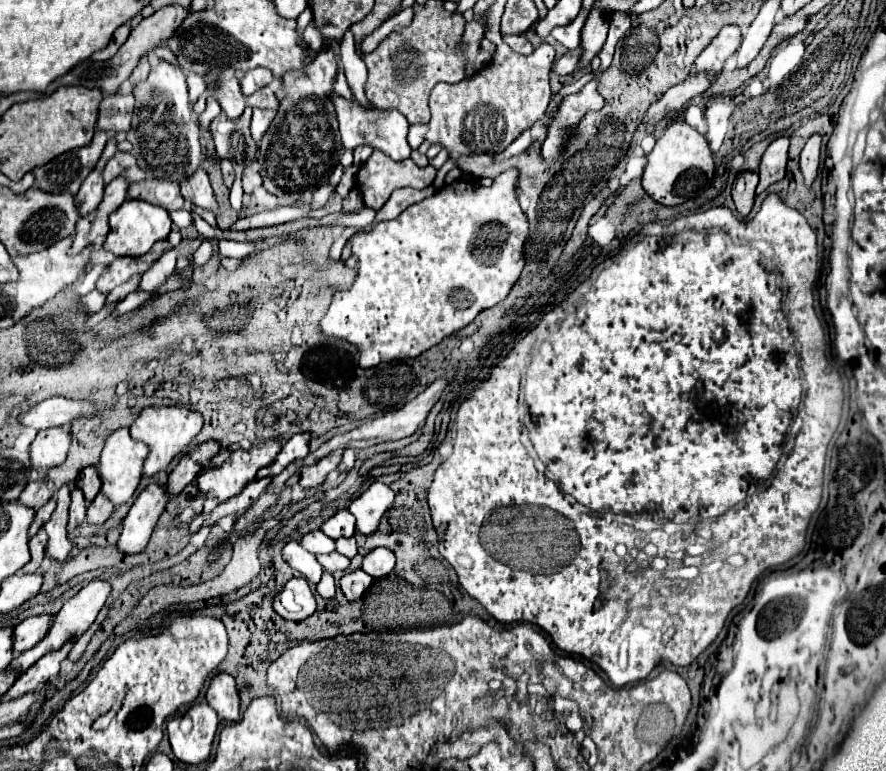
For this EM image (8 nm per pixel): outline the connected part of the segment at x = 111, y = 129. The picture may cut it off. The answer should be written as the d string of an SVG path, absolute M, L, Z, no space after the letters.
M114 93L102 99L100 115L98 115L98 129L108 133L120 133L130 129L130 119L134 113L134 95Z

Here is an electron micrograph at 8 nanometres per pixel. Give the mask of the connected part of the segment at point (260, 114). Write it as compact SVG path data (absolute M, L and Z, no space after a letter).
M254 109L254 115L252 115L252 125L250 125L250 133L252 133L252 139L258 143L262 139L262 135L266 133L266 129L270 127L272 119L276 117L276 111L272 109Z

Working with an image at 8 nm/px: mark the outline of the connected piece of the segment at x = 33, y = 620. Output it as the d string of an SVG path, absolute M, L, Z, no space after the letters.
M36 615L16 625L14 629L14 655L16 657L28 651L30 647L38 645L38 639L42 639L42 635L46 635L46 631L50 629L50 619L54 619L54 615Z

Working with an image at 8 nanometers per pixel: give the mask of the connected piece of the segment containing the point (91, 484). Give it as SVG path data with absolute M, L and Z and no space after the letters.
M96 467L82 469L78 479L76 479L76 485L82 489L84 499L90 503L98 495L98 491L100 491L100 475L98 475Z

